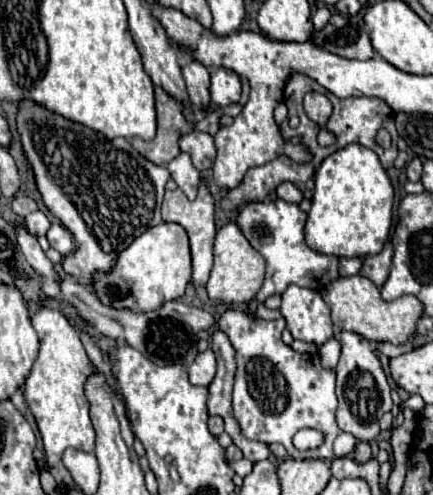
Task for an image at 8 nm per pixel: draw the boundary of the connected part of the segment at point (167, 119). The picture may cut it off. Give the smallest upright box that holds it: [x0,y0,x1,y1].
[129,87,193,165]

